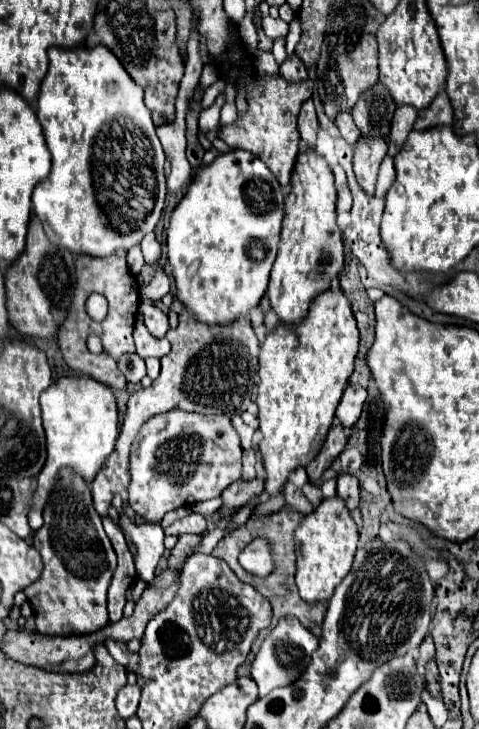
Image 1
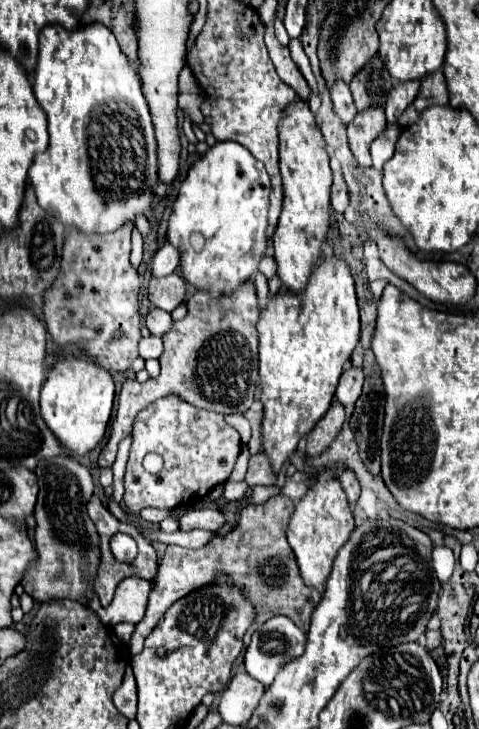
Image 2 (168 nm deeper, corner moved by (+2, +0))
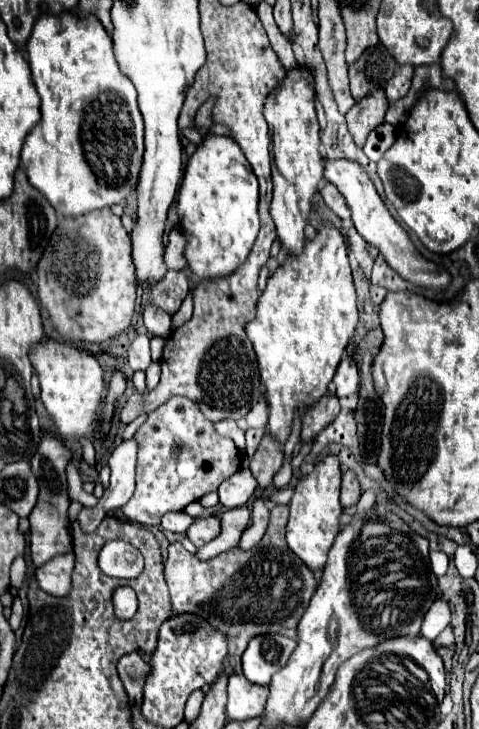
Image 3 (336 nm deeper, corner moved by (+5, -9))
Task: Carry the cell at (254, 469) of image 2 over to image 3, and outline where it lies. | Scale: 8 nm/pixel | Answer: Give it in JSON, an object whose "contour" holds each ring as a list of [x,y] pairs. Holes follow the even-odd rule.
{"contour":[[[263,437],[253,459],[251,459],[251,473],[257,479],[261,489],[267,489],[273,485],[273,477],[283,465],[283,451],[277,441],[271,441],[271,437]]]}

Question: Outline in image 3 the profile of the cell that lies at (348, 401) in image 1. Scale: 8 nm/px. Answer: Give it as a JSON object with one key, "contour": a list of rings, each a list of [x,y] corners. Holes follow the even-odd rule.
{"contour":[[[345,357],[339,363],[339,369],[337,369],[333,383],[337,387],[339,399],[345,399],[345,397],[355,395],[359,391],[359,371],[357,371],[357,363],[351,357]]]}

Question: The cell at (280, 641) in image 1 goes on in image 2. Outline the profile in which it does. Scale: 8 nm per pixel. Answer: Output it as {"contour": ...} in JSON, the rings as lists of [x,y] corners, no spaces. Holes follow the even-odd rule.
{"contour":[[[274,616],[268,622],[264,622],[254,634],[252,634],[252,642],[246,648],[244,654],[244,664],[246,664],[246,672],[256,678],[258,682],[262,682],[264,686],[270,686],[274,676],[278,674],[278,668],[282,668],[286,662],[302,656],[306,646],[306,634],[286,616]]]}

